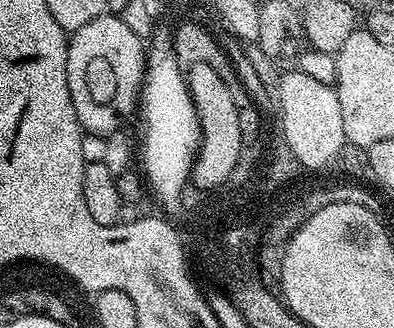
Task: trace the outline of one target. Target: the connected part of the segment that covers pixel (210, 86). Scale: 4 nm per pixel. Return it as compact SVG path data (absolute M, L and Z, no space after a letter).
M197 62L186 69L185 79L193 106L199 119L199 154L191 168L190 183L196 189L207 190L207 184L220 184L223 176L231 173L231 164L242 150L240 120L237 119L236 104L233 102L233 88L228 77L217 74L205 62Z

